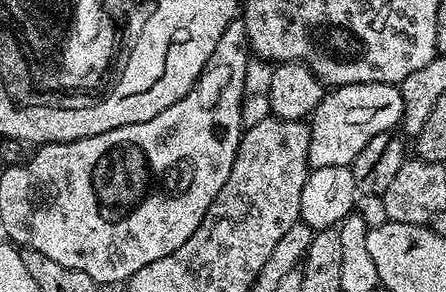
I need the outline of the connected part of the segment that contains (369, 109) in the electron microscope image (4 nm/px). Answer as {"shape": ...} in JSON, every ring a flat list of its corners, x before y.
{"shape":[[355,83,354,85,338,85,330,88,321,98,319,107,314,111,308,122,311,135,309,148,309,163,313,169,319,167,339,167,340,165,352,166,353,160,375,139,375,135,396,130,401,124,403,115,403,95,397,85,387,83]]}

